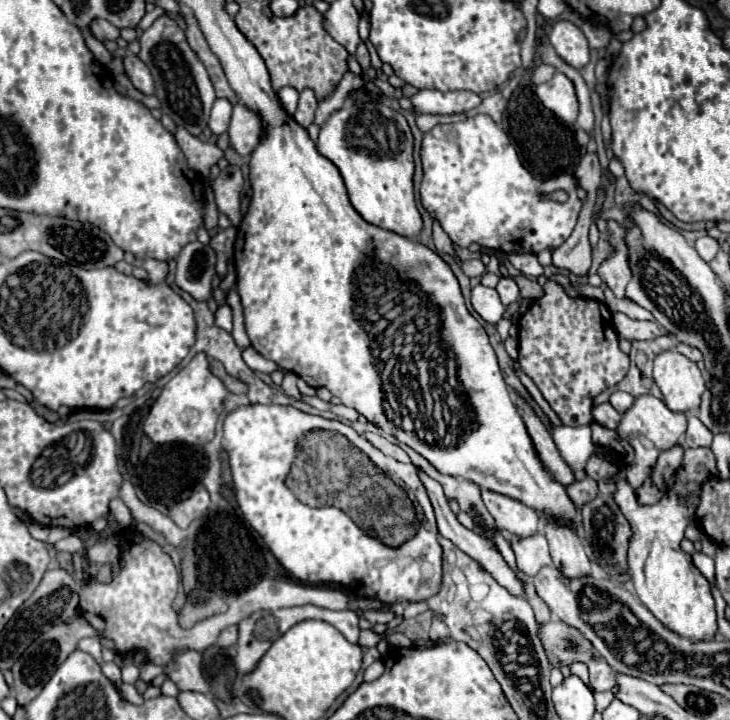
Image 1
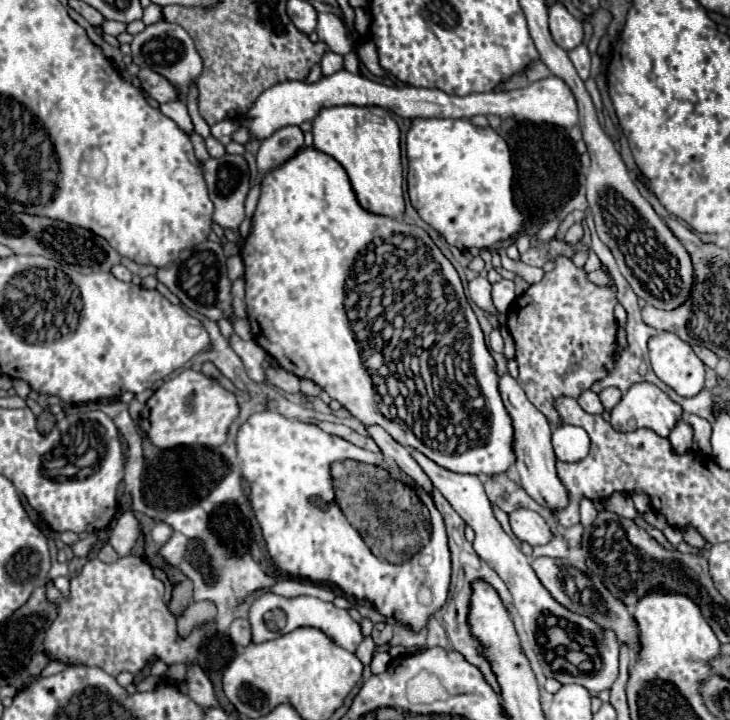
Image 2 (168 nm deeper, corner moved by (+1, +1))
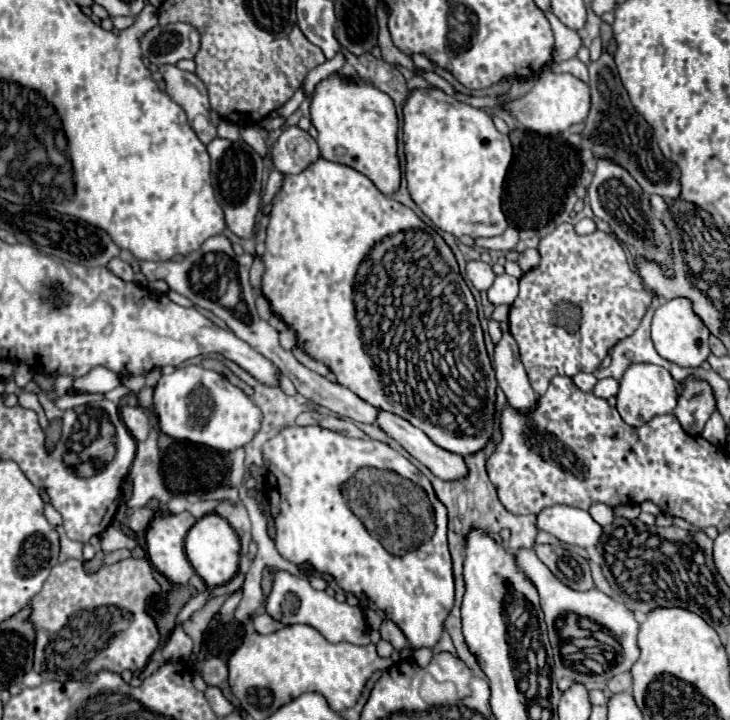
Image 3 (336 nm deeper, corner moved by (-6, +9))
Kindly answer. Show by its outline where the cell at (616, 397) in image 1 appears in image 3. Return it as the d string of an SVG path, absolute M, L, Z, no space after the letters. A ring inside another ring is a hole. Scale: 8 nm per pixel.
M600 379L596 385L594 385L594 395L596 397L602 397L602 399L610 399L614 397L618 391L618 381L616 379Z

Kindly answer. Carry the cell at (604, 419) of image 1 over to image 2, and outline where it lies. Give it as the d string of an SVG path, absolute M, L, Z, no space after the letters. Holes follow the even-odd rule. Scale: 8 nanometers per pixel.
M585 391L577 401L579 401L581 409L587 411L587 413L591 413L591 415L603 415L605 413L605 407L601 405L599 395L593 393L593 391Z

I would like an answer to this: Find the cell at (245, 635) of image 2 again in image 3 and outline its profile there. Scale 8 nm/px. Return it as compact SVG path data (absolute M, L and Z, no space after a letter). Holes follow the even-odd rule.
M262 613L262 615L254 617L254 629L256 629L258 633L264 633L264 635L266 635L266 633L274 633L274 631L284 629L284 627L286 627L284 623L272 619L268 613Z

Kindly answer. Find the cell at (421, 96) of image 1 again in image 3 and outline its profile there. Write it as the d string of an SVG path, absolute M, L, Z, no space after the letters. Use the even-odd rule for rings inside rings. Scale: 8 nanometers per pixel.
M542 71L534 89L518 101L512 101L508 109L514 113L518 123L530 131L542 135L554 135L566 131L570 125L582 123L590 111L590 89L584 81L574 77L572 73L550 73Z

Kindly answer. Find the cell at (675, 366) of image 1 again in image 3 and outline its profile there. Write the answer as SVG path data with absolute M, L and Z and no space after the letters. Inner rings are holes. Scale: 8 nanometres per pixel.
M676 297L676 299L664 301L654 311L654 317L652 317L654 347L664 359L668 359L668 361L672 361L672 363L676 363L680 367L698 367L698 365L702 365L706 361L706 357L710 355L708 337L710 337L708 327L694 313L692 301L686 299L686 297Z

